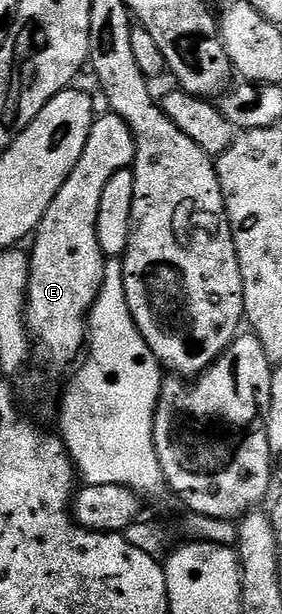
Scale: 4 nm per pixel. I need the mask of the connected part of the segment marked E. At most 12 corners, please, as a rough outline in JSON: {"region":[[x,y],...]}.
{"region":[[117,113],[82,159],[31,242],[34,364],[18,401],[57,416],[104,285],[98,203],[136,160]]}

